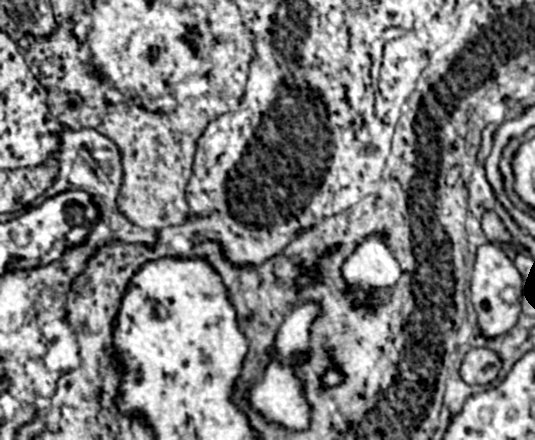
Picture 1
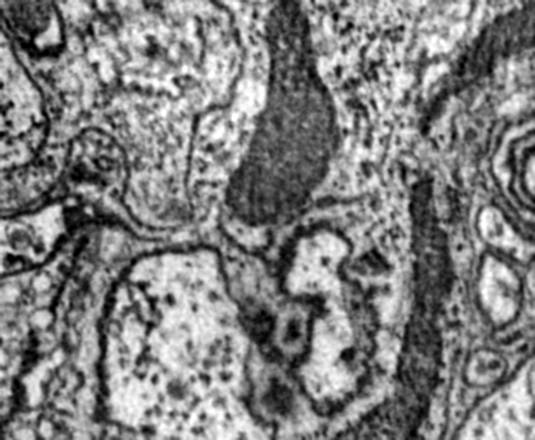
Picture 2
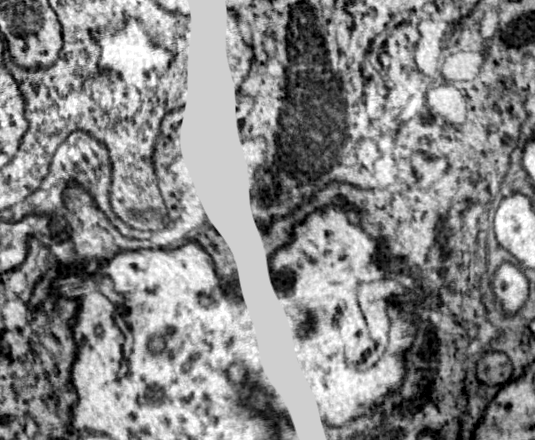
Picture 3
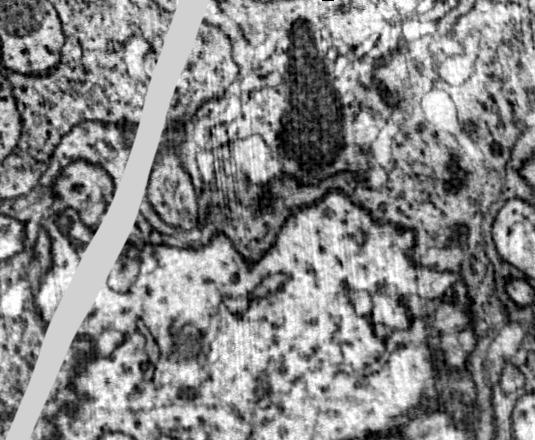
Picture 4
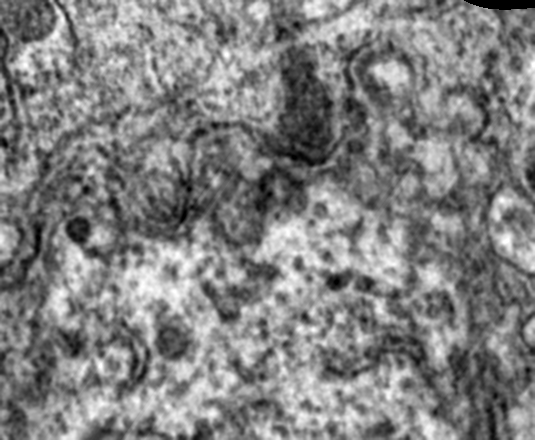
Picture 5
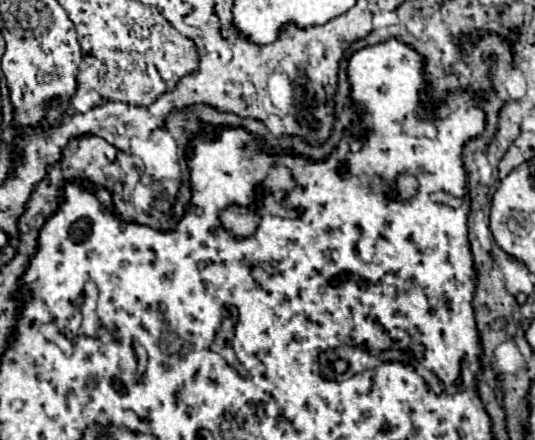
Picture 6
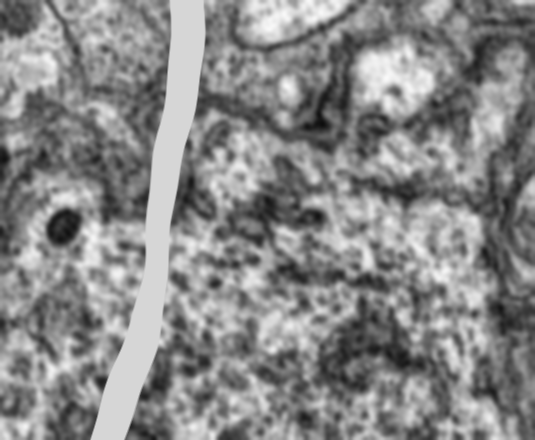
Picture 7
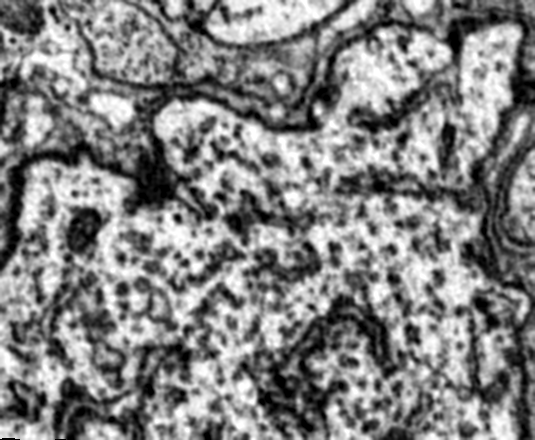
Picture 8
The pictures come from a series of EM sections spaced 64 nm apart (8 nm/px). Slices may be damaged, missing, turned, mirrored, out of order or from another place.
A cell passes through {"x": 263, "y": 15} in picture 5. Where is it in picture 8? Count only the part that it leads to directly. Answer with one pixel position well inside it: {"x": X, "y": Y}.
{"x": 253, "y": 13}

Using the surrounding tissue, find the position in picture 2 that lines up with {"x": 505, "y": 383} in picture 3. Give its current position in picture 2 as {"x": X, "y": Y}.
{"x": 500, "y": 384}

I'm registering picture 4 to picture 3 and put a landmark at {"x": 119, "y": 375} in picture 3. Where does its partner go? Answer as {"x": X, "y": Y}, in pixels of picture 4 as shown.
{"x": 148, "y": 375}

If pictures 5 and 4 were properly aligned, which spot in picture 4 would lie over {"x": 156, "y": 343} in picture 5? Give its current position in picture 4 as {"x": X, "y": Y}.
{"x": 168, "y": 348}

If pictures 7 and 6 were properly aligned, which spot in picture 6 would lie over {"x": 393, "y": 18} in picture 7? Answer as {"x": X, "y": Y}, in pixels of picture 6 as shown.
{"x": 382, "y": 16}

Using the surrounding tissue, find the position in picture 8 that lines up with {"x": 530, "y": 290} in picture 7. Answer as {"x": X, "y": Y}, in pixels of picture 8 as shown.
{"x": 516, "y": 287}

